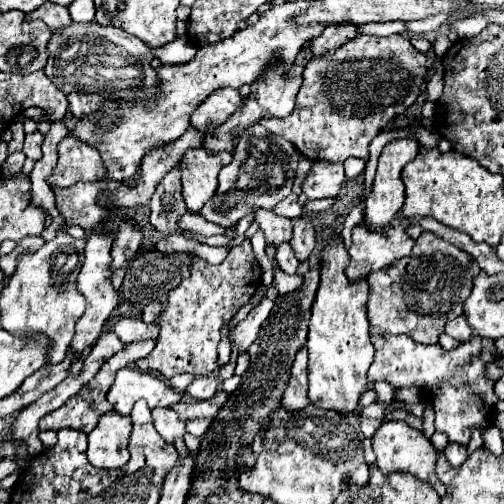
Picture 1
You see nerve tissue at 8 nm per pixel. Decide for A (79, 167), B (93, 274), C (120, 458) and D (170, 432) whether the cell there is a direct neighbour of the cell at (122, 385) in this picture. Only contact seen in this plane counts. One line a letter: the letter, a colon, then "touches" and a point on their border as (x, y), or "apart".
A: apart
B: apart
C: touches (121, 414)
D: touches (161, 407)

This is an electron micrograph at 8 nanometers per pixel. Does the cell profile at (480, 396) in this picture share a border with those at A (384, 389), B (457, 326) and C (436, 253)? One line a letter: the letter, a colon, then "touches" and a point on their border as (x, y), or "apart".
A: touches (387, 383)
B: touches (467, 339)
C: touches (405, 335)

